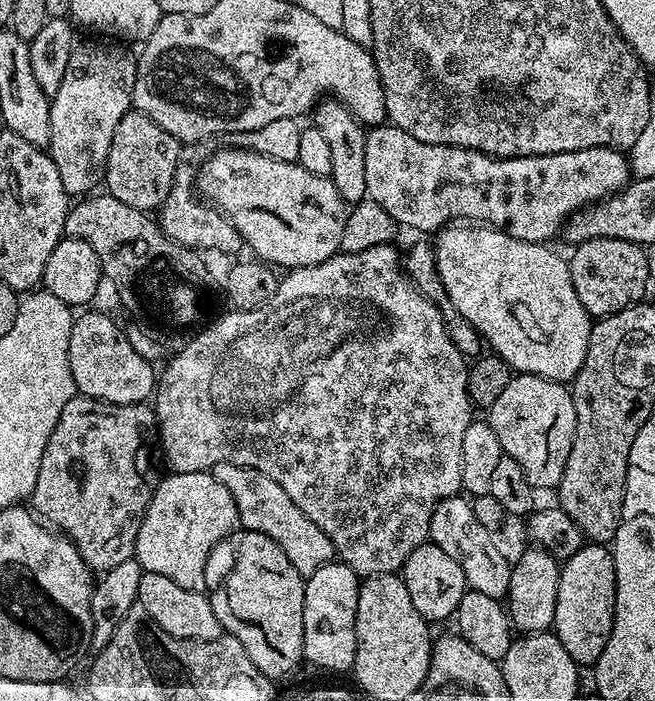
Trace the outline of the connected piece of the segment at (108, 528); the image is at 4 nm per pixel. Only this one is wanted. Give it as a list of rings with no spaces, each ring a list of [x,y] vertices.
[[[77,394],[62,406],[58,426],[54,426],[54,434],[50,434],[46,450],[42,450],[42,462],[30,504],[37,517],[43,518],[76,545],[93,573],[109,572],[114,570],[114,566],[135,557],[136,530],[154,491],[153,481],[148,479],[156,472],[156,464],[152,461],[155,452],[157,455],[156,413],[147,403],[107,404]]]

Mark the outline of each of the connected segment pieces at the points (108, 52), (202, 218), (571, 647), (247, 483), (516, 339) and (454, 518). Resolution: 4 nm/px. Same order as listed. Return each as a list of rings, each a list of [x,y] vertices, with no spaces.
[[[100,42],[104,44],[80,44],[77,43],[70,54],[70,63],[66,65],[66,74],[62,77],[62,86],[58,86],[58,90],[50,98],[50,142],[47,151],[52,157],[54,166],[58,166],[58,174],[62,177],[62,186],[68,191],[69,197],[84,198],[93,190],[101,187],[104,171],[106,170],[106,158],[110,154],[110,142],[114,138],[114,129],[117,128],[118,122],[122,122],[122,118],[133,107],[132,91],[134,90],[134,82],[136,81],[136,60],[127,52],[127,47],[121,46],[116,42]]]
[[[199,143],[185,144],[181,147],[170,194],[166,194],[158,209],[158,223],[161,230],[176,244],[197,250],[209,248],[212,252],[236,252],[245,247],[242,234],[238,234],[236,227],[219,208],[205,202],[196,191],[196,175],[200,172],[200,165],[210,155],[209,149],[204,148],[207,147]]]
[[[585,543],[570,559],[560,564],[558,598],[554,606],[552,628],[566,646],[566,654],[578,666],[595,665],[610,638],[616,609],[616,571],[614,558],[605,545]]]
[[[218,462],[210,471],[218,482],[222,482],[222,486],[226,486],[226,490],[230,490],[230,498],[234,498],[234,506],[238,506],[240,528],[274,538],[274,542],[282,546],[282,554],[294,562],[294,570],[298,570],[300,576],[307,578],[314,574],[314,570],[333,563],[330,538],[326,538],[326,534],[322,534],[322,530],[318,530],[318,526],[314,526],[314,522],[310,522],[310,518],[306,518],[298,506],[294,506],[290,494],[286,494],[286,490],[282,490],[274,478],[266,478],[266,474],[258,470],[234,466],[230,462]]]
[[[468,222],[461,223],[459,226],[441,228],[439,232],[435,233],[434,247],[436,249],[436,273],[448,295],[451,311],[459,316],[467,327],[469,324],[492,347],[489,349],[508,363],[513,373],[525,376],[541,376],[547,380],[559,380],[561,382],[571,382],[576,379],[578,370],[586,358],[586,346],[590,342],[594,320],[593,317],[588,315],[588,312],[582,306],[582,302],[578,302],[578,294],[574,291],[574,282],[570,278],[568,260],[565,257],[560,257],[554,249],[548,248],[552,246],[547,243],[535,244],[518,238],[510,238],[510,234],[501,232],[499,228],[473,226]]]
[[[457,494],[446,498],[432,512],[428,535],[431,543],[438,545],[458,566],[462,566],[462,574],[466,578],[468,588],[478,594],[487,594],[489,598],[503,601],[510,590],[510,574],[512,565],[509,557],[504,557],[502,549],[496,545],[493,529],[482,526],[478,518],[474,518],[471,503],[463,495]]]

